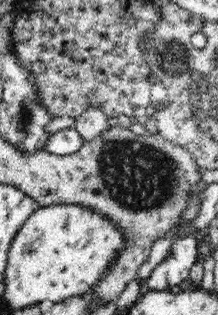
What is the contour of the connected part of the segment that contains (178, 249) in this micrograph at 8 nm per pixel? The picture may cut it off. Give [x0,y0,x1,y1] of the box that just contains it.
[141,231,197,295]

